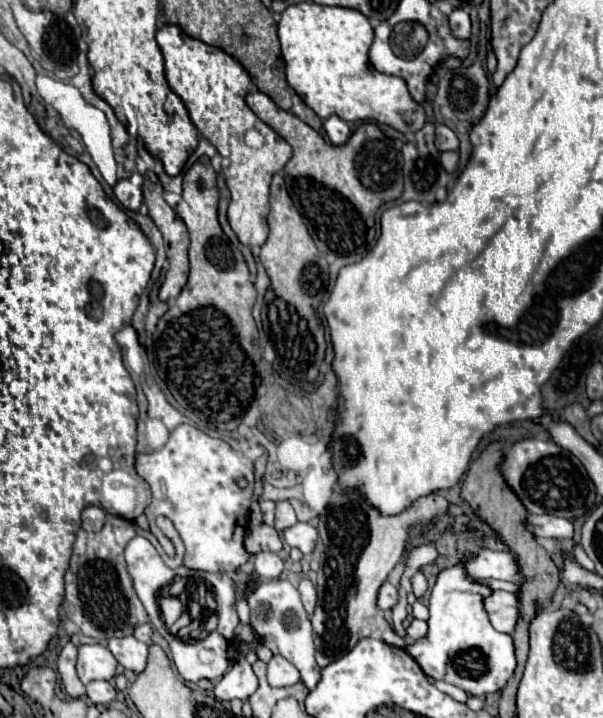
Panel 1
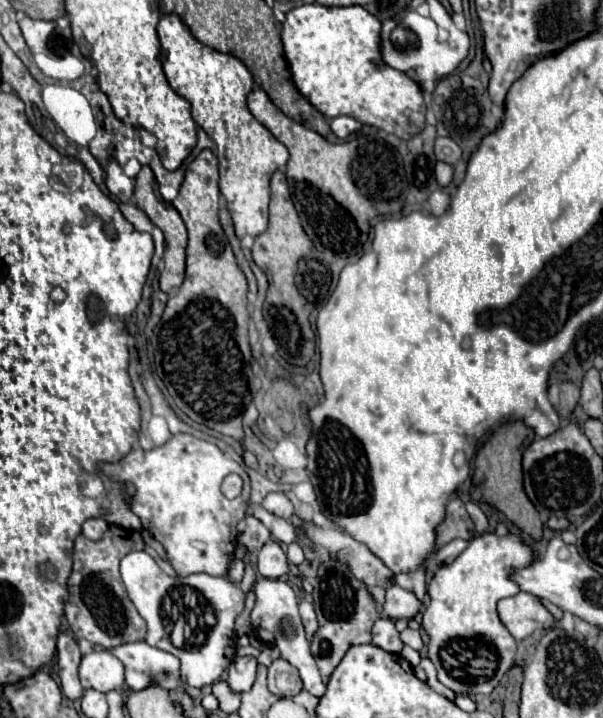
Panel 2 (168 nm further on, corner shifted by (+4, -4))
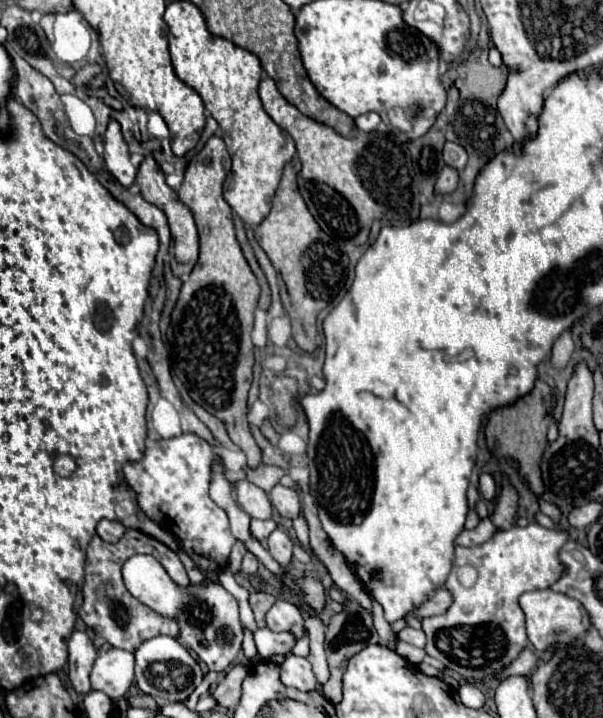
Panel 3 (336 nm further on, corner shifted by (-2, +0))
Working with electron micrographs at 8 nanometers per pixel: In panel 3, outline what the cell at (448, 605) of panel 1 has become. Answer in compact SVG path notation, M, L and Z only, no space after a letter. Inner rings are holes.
M530 522L528 526L512 526L508 530L498 530L488 542L472 548L458 546L456 548L456 558L454 558L454 568L452 574L446 580L446 588L452 594L452 606L438 616L428 616L422 618L422 630L428 638L424 652L434 656L446 666L446 672L440 672L438 676L458 688L464 682L480 682L480 680L490 680L494 678L500 670L508 668L518 654L528 646L526 638L526 626L524 626L524 614L518 606L520 594L536 588L548 588L552 582L556 582L562 574L562 564L558 562L558 550L562 544L568 540L568 536L560 530L548 530L536 522ZM458 566L474 566L476 568L476 582L470 588L464 588L458 580Z

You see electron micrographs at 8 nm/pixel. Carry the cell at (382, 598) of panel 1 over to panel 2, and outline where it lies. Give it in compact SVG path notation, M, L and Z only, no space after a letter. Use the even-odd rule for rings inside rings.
M390 586L386 590L386 602L382 606L382 616L388 616L392 620L404 618L410 620L420 612L422 602L408 590L400 588L400 586Z

